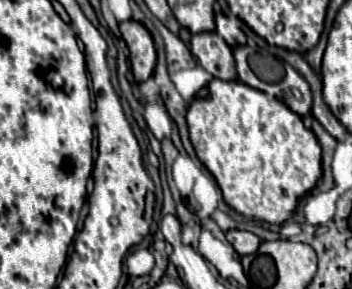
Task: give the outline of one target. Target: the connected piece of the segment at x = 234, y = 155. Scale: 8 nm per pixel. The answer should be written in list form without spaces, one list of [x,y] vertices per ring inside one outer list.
[[[211,79],[207,97],[195,97],[187,111],[191,143],[201,163],[217,179],[223,199],[237,213],[255,217],[267,223],[283,223],[295,211],[299,197],[311,191],[321,177],[321,147],[311,129],[303,125],[303,119],[293,113],[281,99],[267,95],[259,89],[247,87],[241,81]]]

